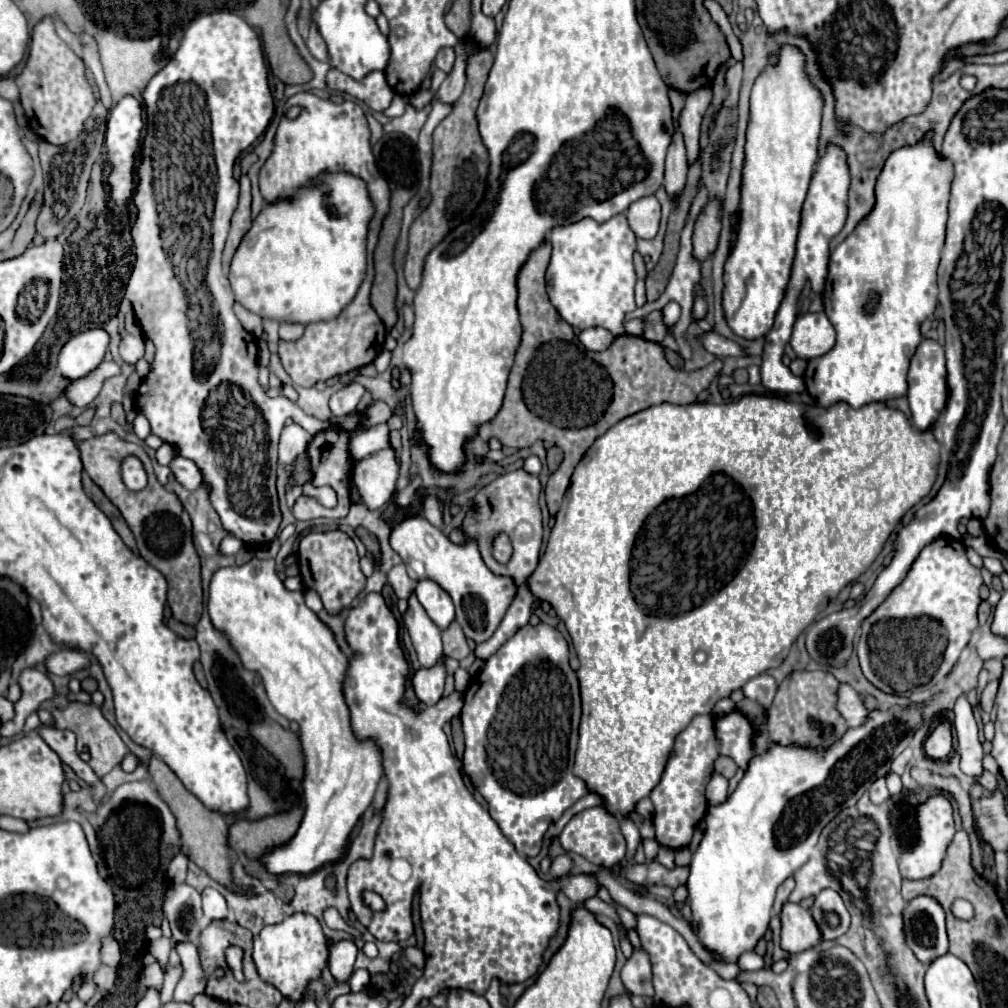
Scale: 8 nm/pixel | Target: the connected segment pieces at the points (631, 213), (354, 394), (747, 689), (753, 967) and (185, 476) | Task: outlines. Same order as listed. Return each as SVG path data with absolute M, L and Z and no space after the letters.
M654 195L634 201L626 211L632 231L642 239L652 239L660 225L660 203Z
M350 383L348 387L336 391L330 397L330 411L334 417L344 417L348 413L352 413L360 401L360 397L364 395L364 385L360 383Z
M758 675L754 679L750 679L746 685L744 685L744 695L756 703L760 703L764 709L768 709L768 693L774 693L776 691L776 681L770 677L770 675Z
M744 953L740 957L740 969L742 971L758 971L760 967L764 967L764 959L756 953Z
M176 455L168 467L174 473L174 477L178 479L178 483L182 483L186 489L200 487L200 471L196 469L196 465L192 465L192 461Z

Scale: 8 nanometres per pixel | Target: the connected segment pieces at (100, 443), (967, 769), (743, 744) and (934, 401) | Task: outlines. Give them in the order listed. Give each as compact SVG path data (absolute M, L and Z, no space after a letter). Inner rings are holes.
M106 433L100 437L92 437L78 443L80 459L86 469L86 473L92 477L92 481L104 491L104 495L120 509L122 517L130 525L132 533L136 535L138 551L142 557L158 569L164 579L168 581L168 605L172 609L174 619L178 619L184 625L196 627L200 615L202 615L202 583L200 583L200 559L192 543L192 523L188 513L184 513L184 507L180 505L178 497L172 491L166 491L152 473L150 457L146 455L142 445L126 443L114 433ZM126 457L136 457L142 461L144 471L148 475L148 485L142 491L130 491L122 477L120 477L120 465Z
M962 695L954 705L954 729L958 739L958 755L960 755L960 769L970 777L982 775L982 743L978 741L978 727L972 715L972 707L968 699Z
M732 711L718 717L714 725L720 753L732 757L738 767L746 769L752 757L752 723L740 711Z
M922 339L908 371L908 401L912 411L912 421L918 429L928 429L932 423L936 423L940 411L946 405L946 369L944 369L944 349L934 339Z

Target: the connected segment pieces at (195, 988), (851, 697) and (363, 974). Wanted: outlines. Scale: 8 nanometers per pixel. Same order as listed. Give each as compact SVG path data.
M176 943L176 951L178 951L180 959L182 959L182 969L184 971L182 971L180 983L176 985L174 999L176 1001L192 1001L198 993L204 993L206 981L210 979L210 975L200 965L196 945Z
M840 683L836 695L838 695L836 709L838 709L838 713L846 719L848 727L862 725L862 723L864 723L864 717L868 715L868 709L862 705L862 699L858 697L858 693L856 693L850 685Z
M356 969L350 979L350 989L352 989L352 993L370 989L370 973L366 969Z

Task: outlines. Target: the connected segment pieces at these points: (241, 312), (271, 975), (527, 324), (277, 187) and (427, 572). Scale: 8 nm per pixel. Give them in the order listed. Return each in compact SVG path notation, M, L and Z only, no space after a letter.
M240 303L234 305L234 313L236 313L236 317L242 321L242 327L244 327L248 333L252 333L252 335L256 335L256 337L262 335L262 317L260 317L260 315L244 309Z
M296 913L278 925L268 925L258 937L254 937L254 961L264 981L272 983L290 1003L300 1003L308 983L322 977L322 969L328 965L328 943L322 925L316 917Z
M544 239L544 243L530 253L518 271L516 305L522 323L522 341L508 377L504 403L492 421L478 427L478 435L484 435L484 441L494 435L504 447L530 447L534 439L542 439L564 451L564 461L552 479L548 479L544 491L548 511L550 515L556 515L570 485L574 467L600 435L604 435L620 419L652 405L694 403L698 393L704 391L718 375L722 363L716 359L698 371L678 371L670 367L664 357L664 349L658 343L634 335L616 337L602 353L584 349L572 327L548 301L544 281L548 261L550 241Z
M298 93L286 101L286 109L294 105L298 105L302 111L296 119L282 117L274 137L274 149L260 169L260 191L264 199L272 203L280 197L290 197L298 187L310 185L314 177L324 171L344 169L364 177L364 181L368 181L370 197L376 205L376 215L370 223L370 233L368 233L368 259L370 259L378 241L378 233L382 229L382 221L390 209L390 187L376 167L376 159L370 147L370 127L366 123L362 107L352 101L332 103L328 99L320 99L314 93Z
M408 515L392 527L390 547L402 557L412 579L432 579L450 593L456 607L456 621L462 625L468 639L484 643L494 635L510 601L516 595L516 583L510 577L496 577L484 565L474 541L464 547L454 545L442 533L442 529L430 525L422 515Z

